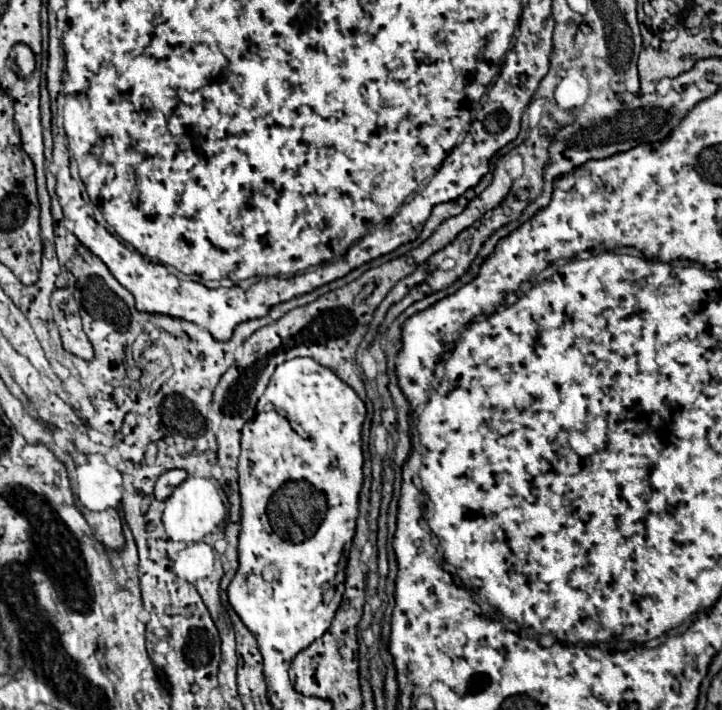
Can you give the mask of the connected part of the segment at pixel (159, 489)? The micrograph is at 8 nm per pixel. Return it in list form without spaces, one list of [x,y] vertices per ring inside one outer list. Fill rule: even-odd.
[[[170,469],[170,471],[162,473],[160,479],[156,481],[156,487],[154,487],[156,499],[158,501],[166,501],[172,495],[174,487],[178,487],[186,477],[188,477],[188,473],[184,469]]]

